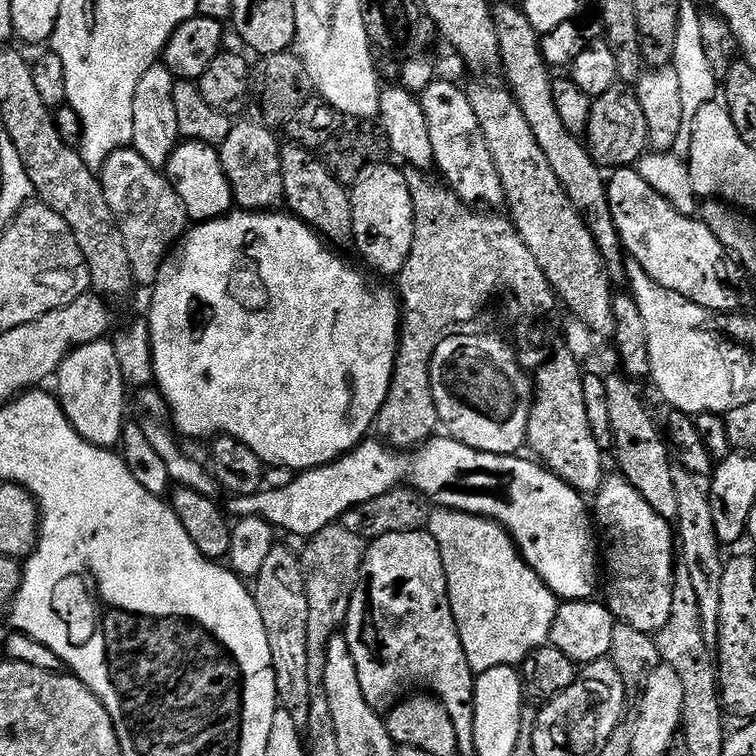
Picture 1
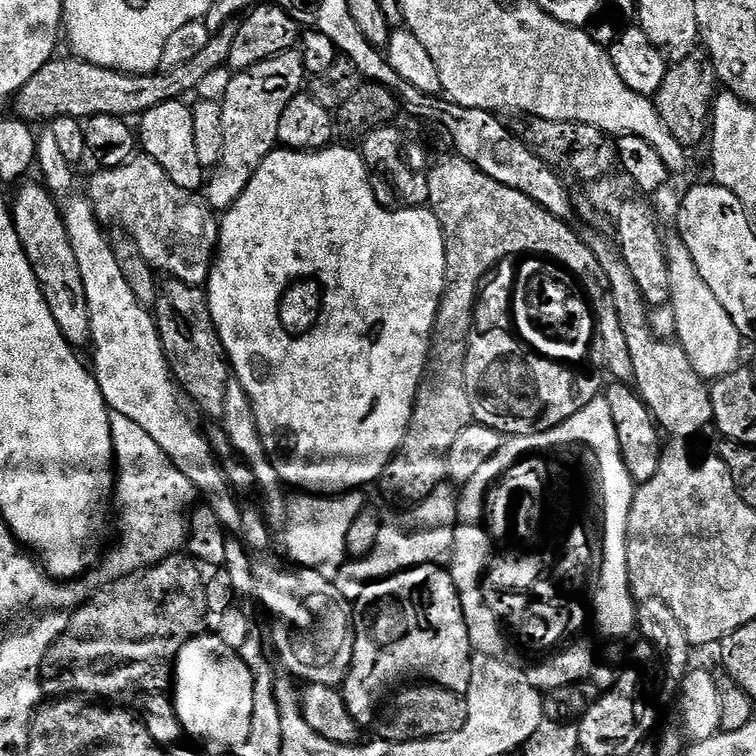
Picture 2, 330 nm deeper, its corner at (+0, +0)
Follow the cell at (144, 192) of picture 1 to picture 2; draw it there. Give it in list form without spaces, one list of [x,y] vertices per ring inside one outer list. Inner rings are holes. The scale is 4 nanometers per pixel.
[[[143,154],[133,157],[120,167],[99,169],[96,172],[88,184],[86,195],[101,225],[112,224],[130,235],[139,244],[145,260],[155,273],[192,287],[203,287],[208,280],[216,245],[219,244],[219,221],[208,206],[193,193],[171,182],[162,166]]]

